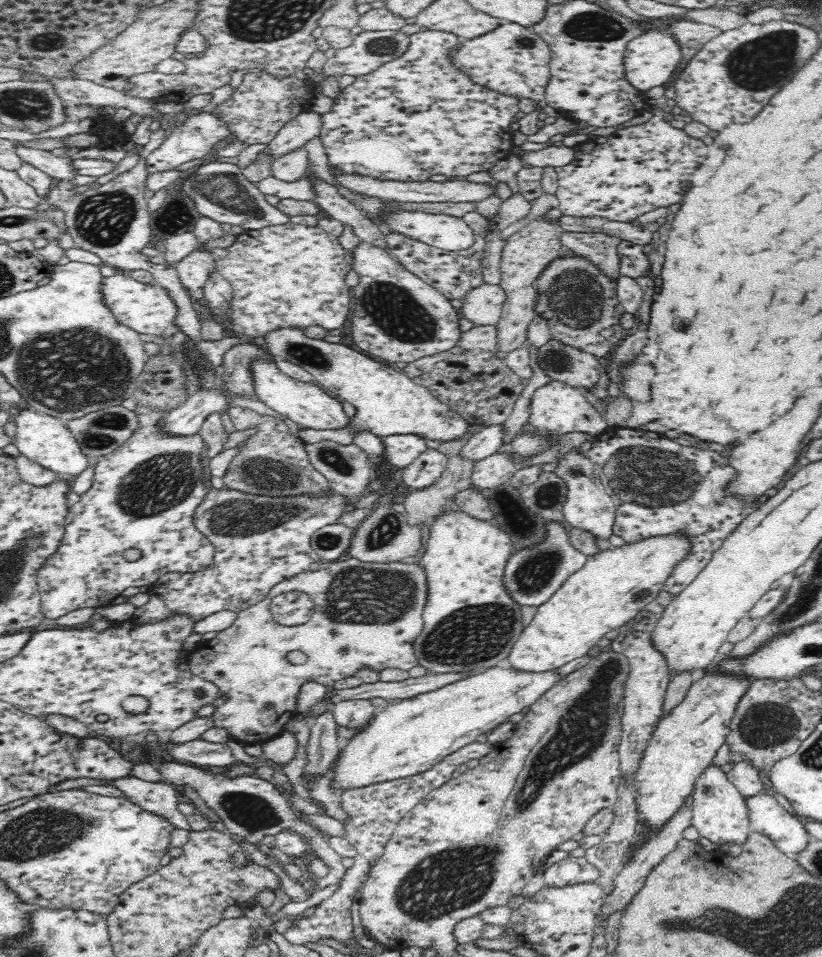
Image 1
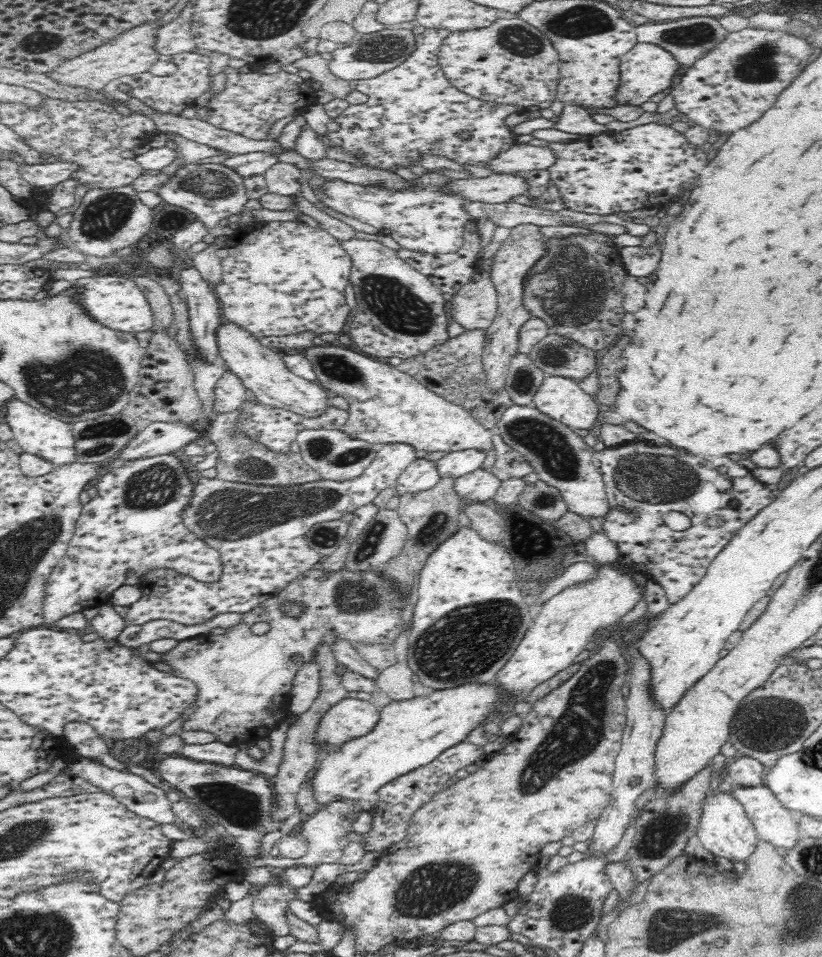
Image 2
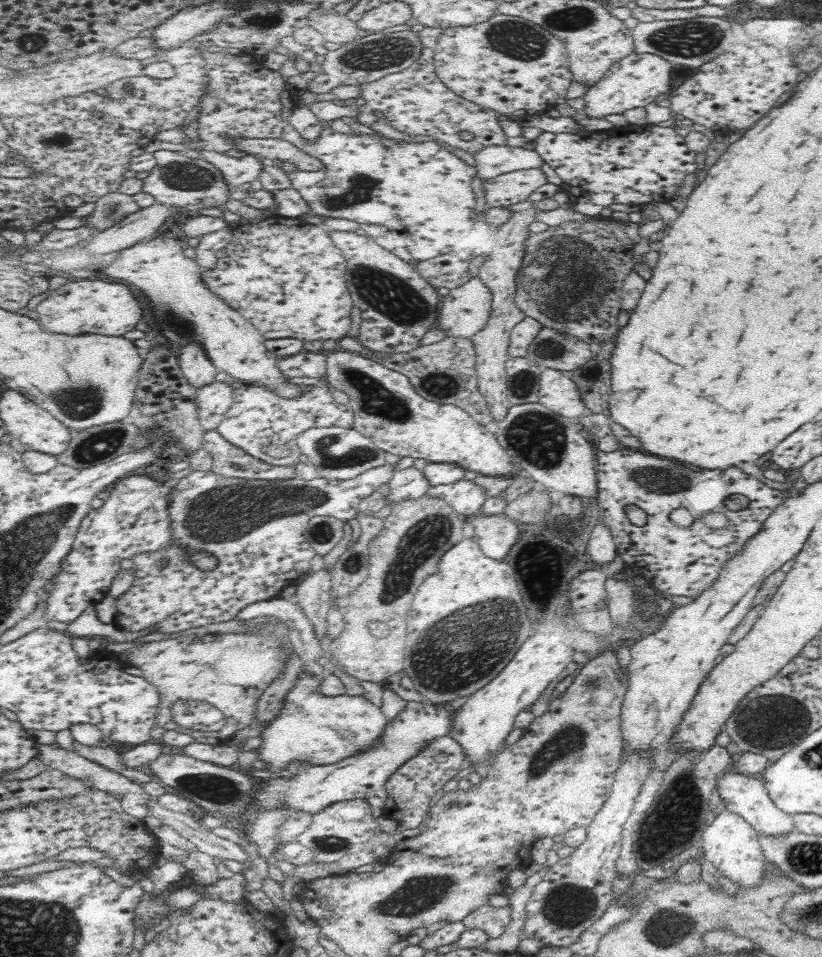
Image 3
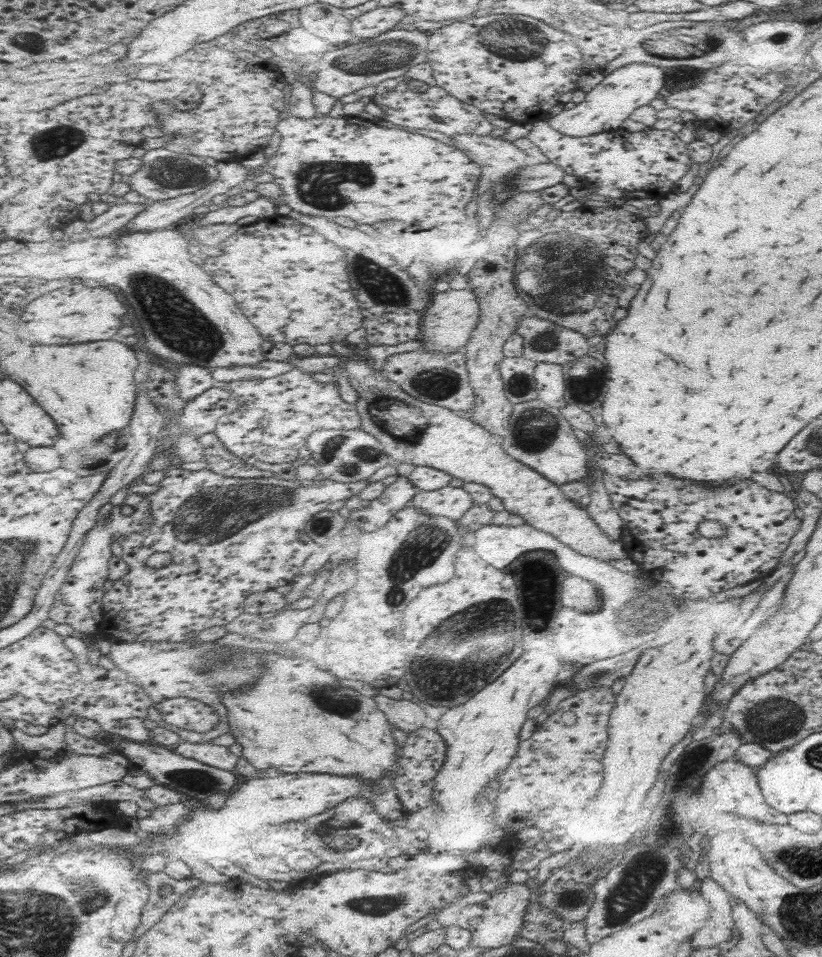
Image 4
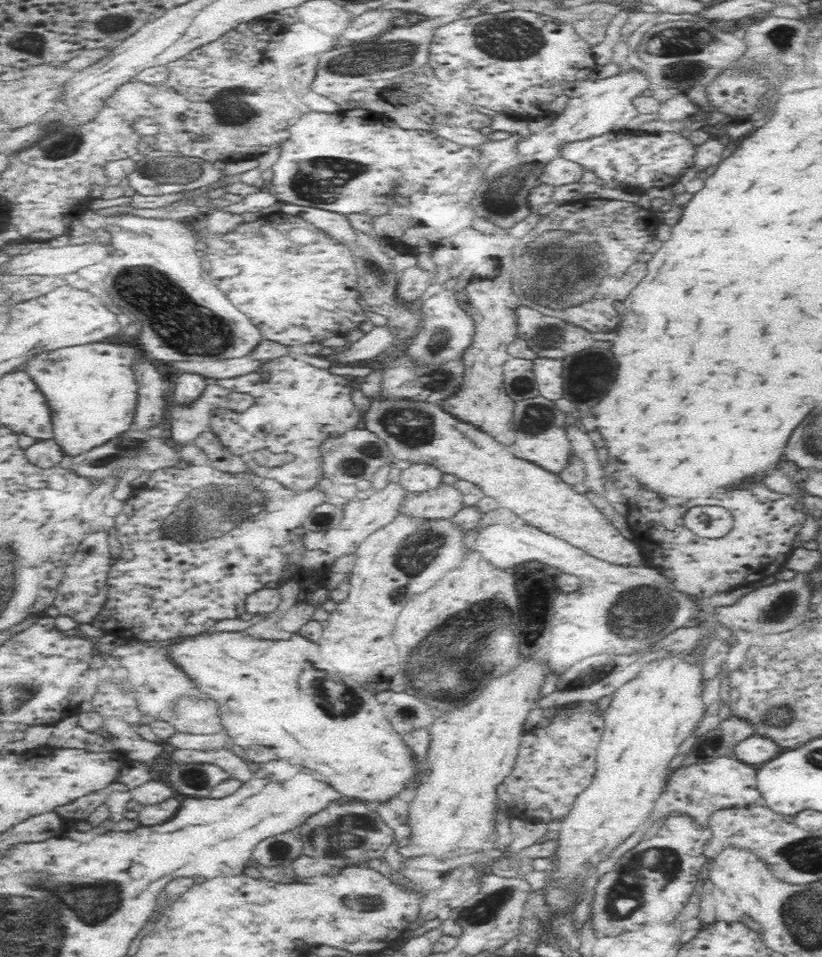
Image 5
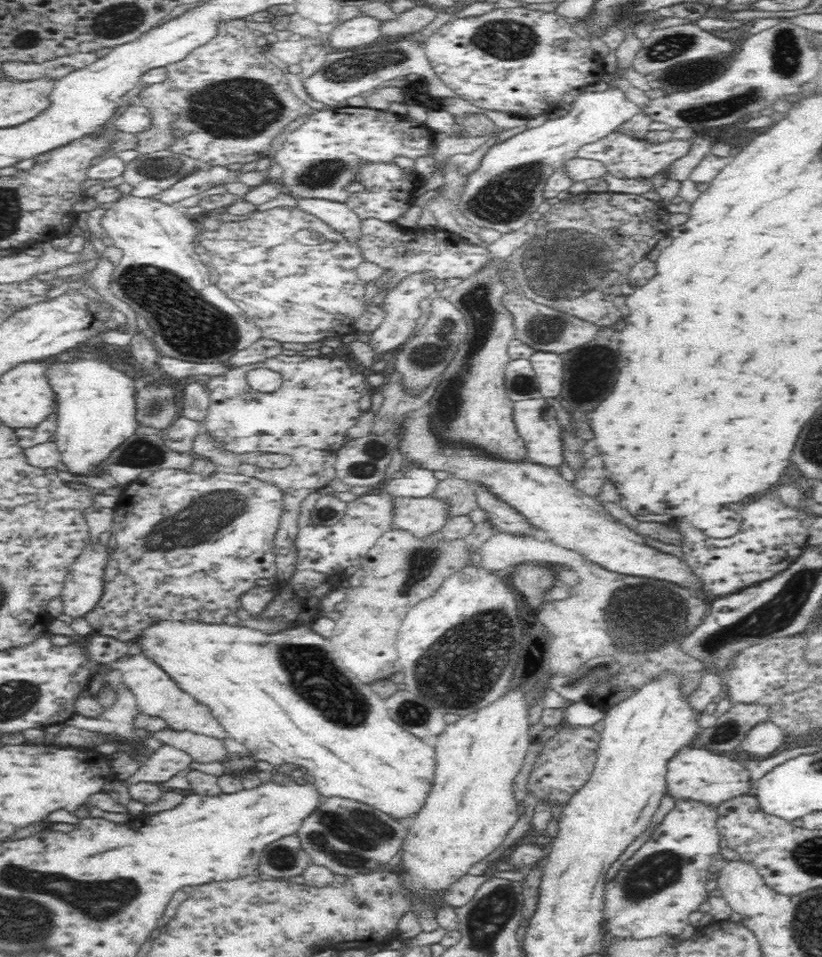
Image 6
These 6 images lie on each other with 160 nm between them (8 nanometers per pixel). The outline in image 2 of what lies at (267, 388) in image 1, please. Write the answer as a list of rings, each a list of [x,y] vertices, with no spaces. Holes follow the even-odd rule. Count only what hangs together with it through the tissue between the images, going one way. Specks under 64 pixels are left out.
[[[225,320],[220,321],[216,328],[216,339],[219,355],[224,359],[227,371],[238,376],[244,387],[250,388],[260,403],[292,411],[308,418],[321,416],[326,411],[328,397],[331,394],[318,382],[308,381],[294,375],[285,366],[281,354],[262,345],[260,339],[251,332]]]

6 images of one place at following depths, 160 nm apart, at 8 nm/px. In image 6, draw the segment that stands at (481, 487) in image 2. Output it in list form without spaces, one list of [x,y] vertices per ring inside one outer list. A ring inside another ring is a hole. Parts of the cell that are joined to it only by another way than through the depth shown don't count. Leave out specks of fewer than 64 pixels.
[[[434,494],[424,498],[395,497],[393,527],[408,529],[413,535],[423,537],[441,530],[448,522],[448,510],[450,503]]]

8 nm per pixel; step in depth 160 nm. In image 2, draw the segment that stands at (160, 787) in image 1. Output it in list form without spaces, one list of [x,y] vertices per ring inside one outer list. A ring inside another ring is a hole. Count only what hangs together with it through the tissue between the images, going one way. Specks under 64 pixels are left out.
[[[73,754],[68,758],[68,768],[72,775],[83,778],[90,784],[107,792],[116,800],[119,800],[128,810],[136,813],[141,818],[154,820],[158,824],[174,824],[179,822],[174,811],[170,809],[170,800],[166,797],[165,790],[152,785],[146,779],[136,776],[128,771],[120,771],[116,768],[108,768],[102,763],[86,758],[82,755]]]

